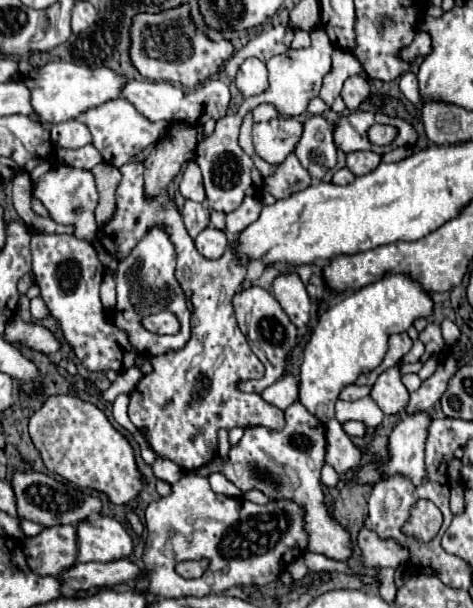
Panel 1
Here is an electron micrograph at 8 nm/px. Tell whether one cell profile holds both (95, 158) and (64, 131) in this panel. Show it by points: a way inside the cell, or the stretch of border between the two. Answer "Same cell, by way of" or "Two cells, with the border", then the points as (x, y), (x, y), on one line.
Two cells, with the border (55, 148), (75, 149), (82, 148), (83, 146), (92, 143)

